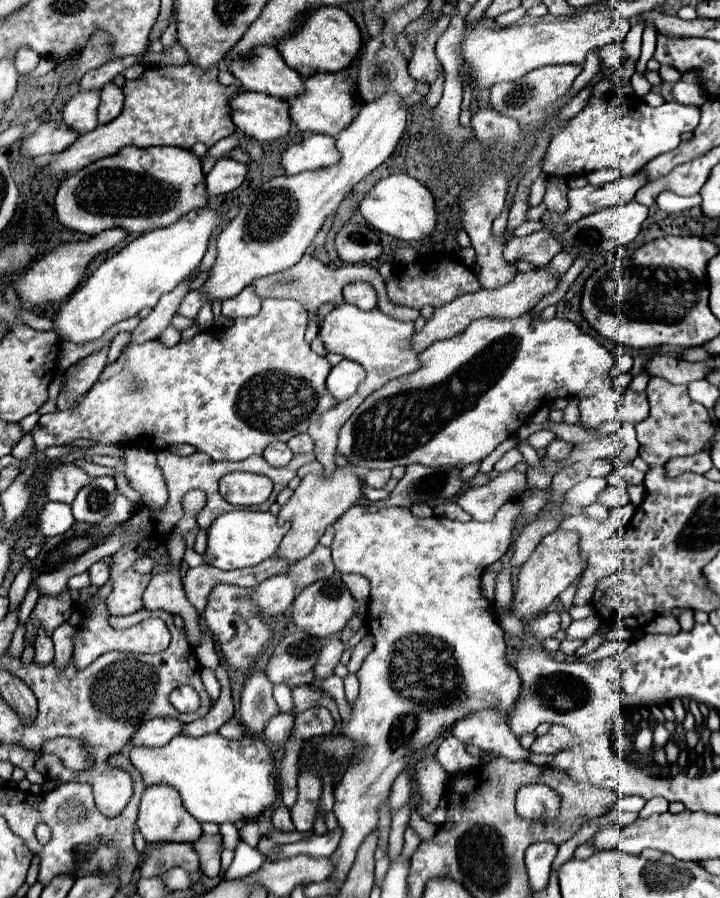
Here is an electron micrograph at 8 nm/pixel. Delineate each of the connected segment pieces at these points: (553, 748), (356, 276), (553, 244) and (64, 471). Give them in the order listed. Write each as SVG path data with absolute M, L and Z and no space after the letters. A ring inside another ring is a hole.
M551 726L551 730L547 734L539 736L533 742L531 752L535 752L535 754L557 754L569 746L569 740L571 740L571 734L567 732L567 728Z
M305 254L303 256L305 260L299 260L293 268L287 268L285 272L277 272L273 276L265 276L261 280L255 280L251 286L253 290L257 292L257 296L263 300L263 298L291 298L291 300L297 300L307 312L317 312L317 308L325 302L331 302L333 306L341 306L343 304L343 296L341 296L341 290L345 284L351 284L351 282L357 282L357 280L365 280L369 282L377 296L379 296L379 302L383 304L383 310L387 310L389 316L393 318L399 318L399 320L405 320L405 322L415 322L419 318L419 310L417 308L405 308L405 306L395 306L389 302L387 298L387 292L385 292L385 282L379 274L377 268L369 266L369 264L345 264L341 268L329 268L325 264L321 264L319 260L315 260L311 254Z
M539 230L523 238L511 238L503 250L503 256L507 262L527 260L533 266L547 266L551 258L561 252L561 242L553 238L551 232Z
M63 464L55 470L49 470L45 476L45 496L49 500L73 504L77 492L85 484L91 484L91 476L83 468L75 464Z

